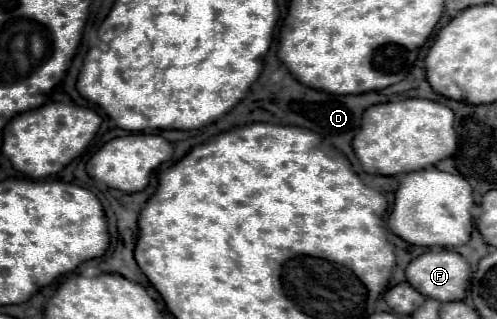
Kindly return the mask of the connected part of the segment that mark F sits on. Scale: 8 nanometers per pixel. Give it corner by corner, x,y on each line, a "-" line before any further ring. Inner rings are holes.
427,251
413,259
405,269
407,281
425,297
441,303
461,301
471,277
469,263
455,251
-
409,271
409,273
407,273

